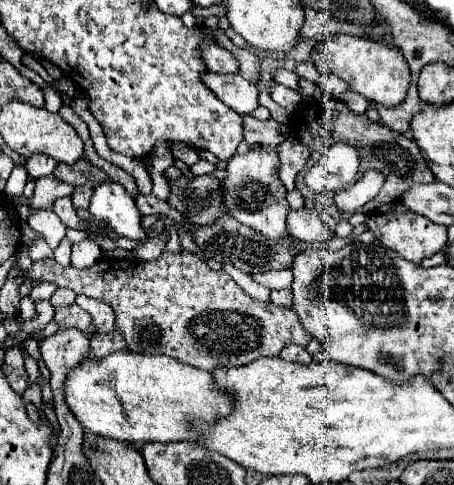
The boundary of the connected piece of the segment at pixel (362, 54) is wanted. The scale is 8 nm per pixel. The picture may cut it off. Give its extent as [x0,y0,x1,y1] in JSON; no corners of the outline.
[312,34,410,108]

